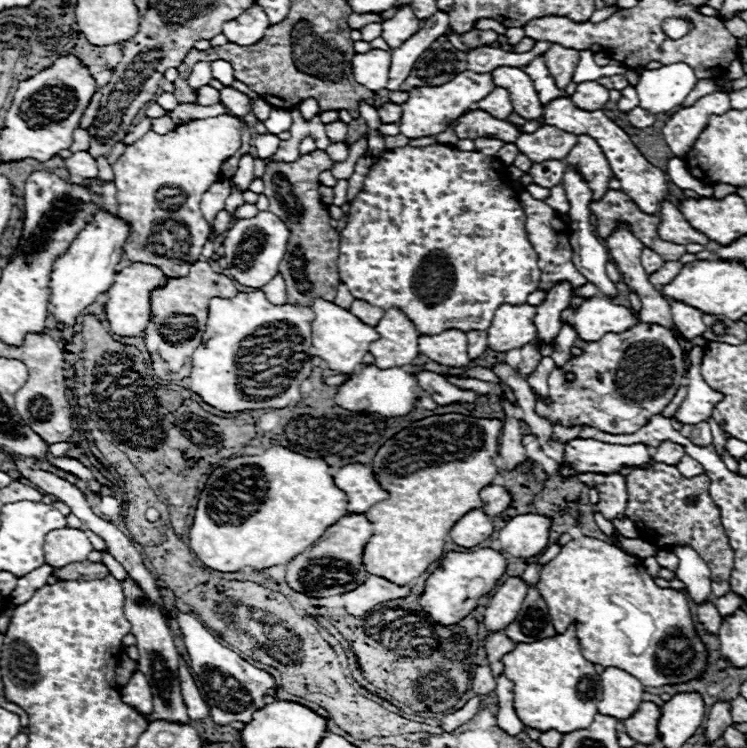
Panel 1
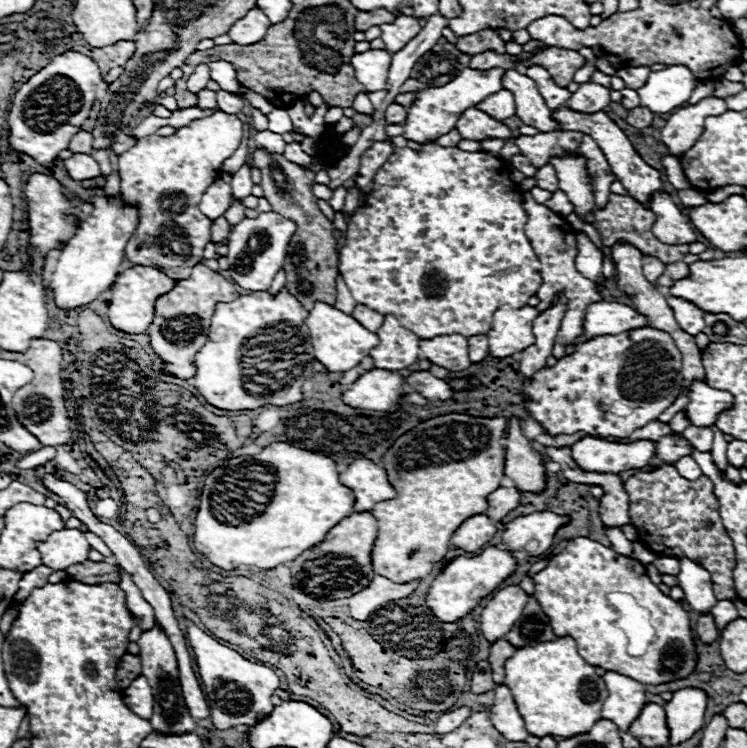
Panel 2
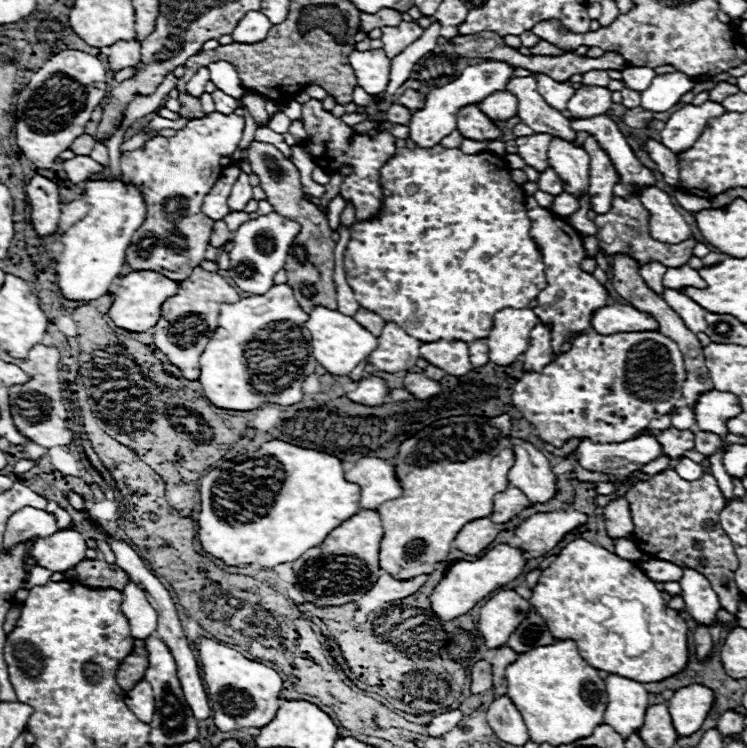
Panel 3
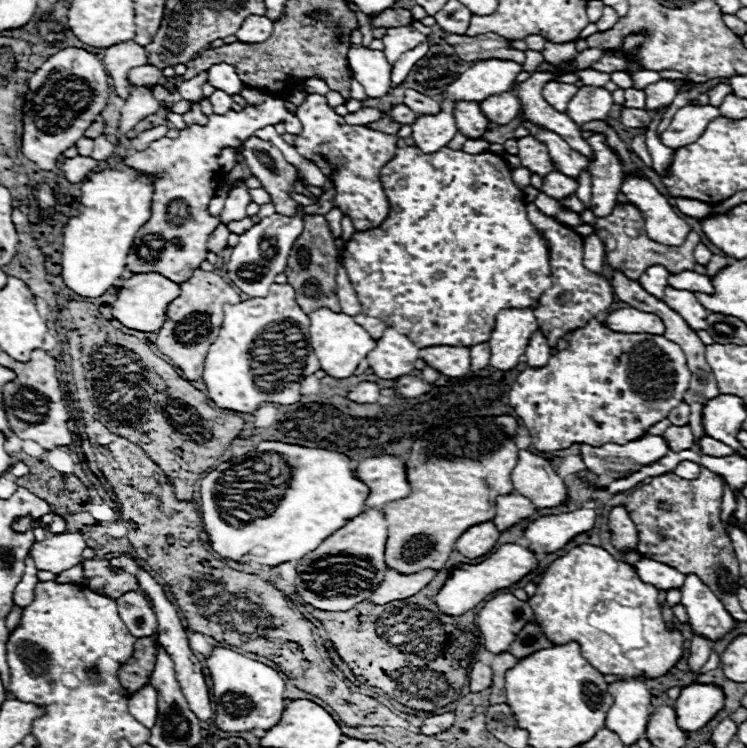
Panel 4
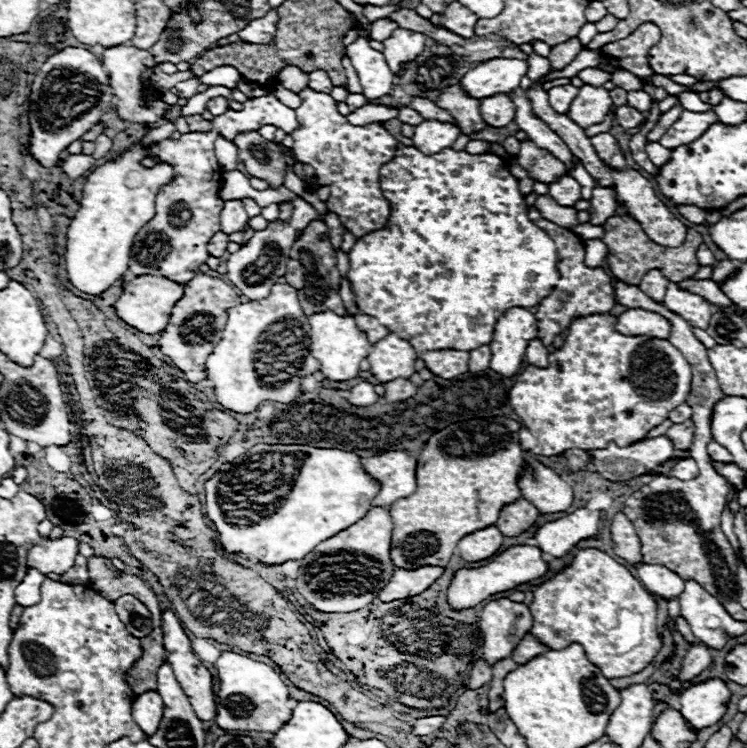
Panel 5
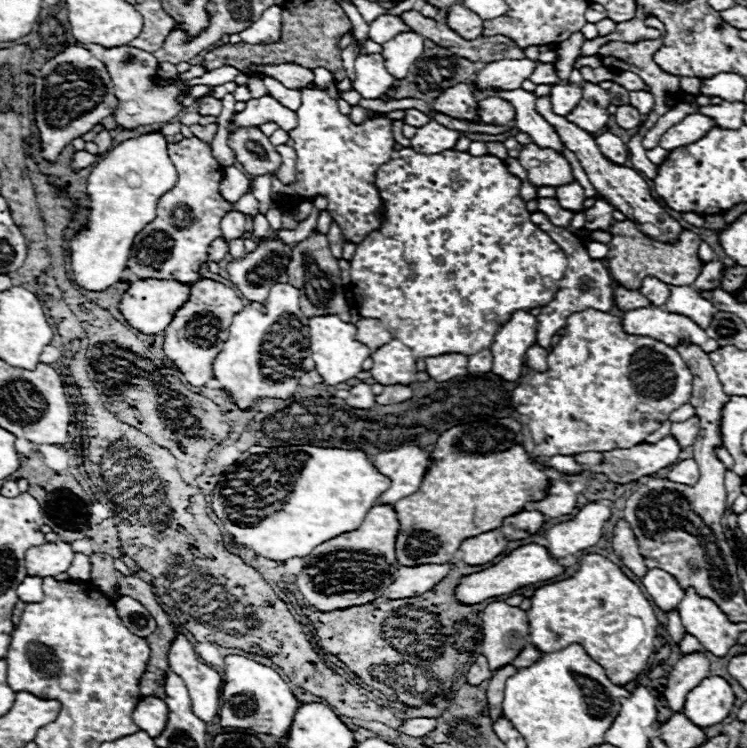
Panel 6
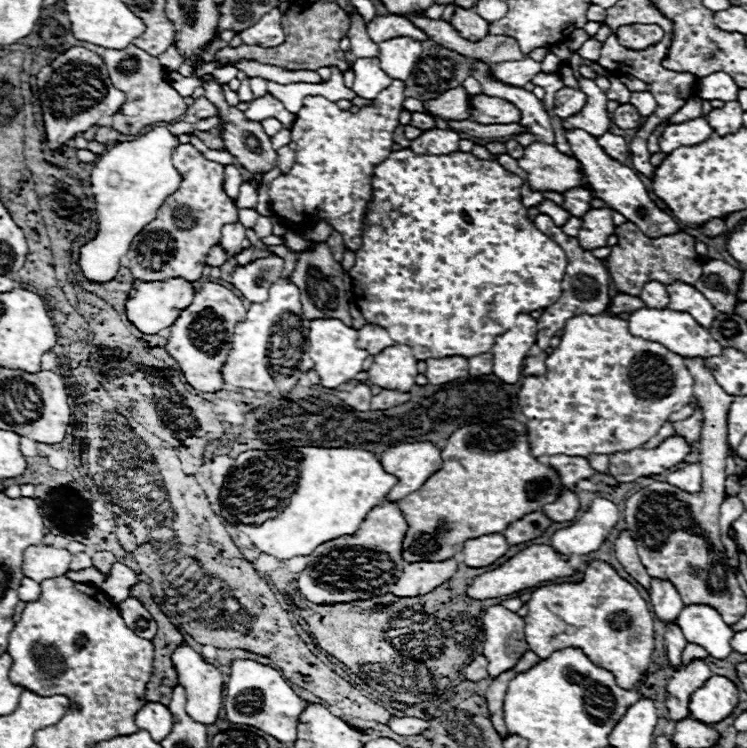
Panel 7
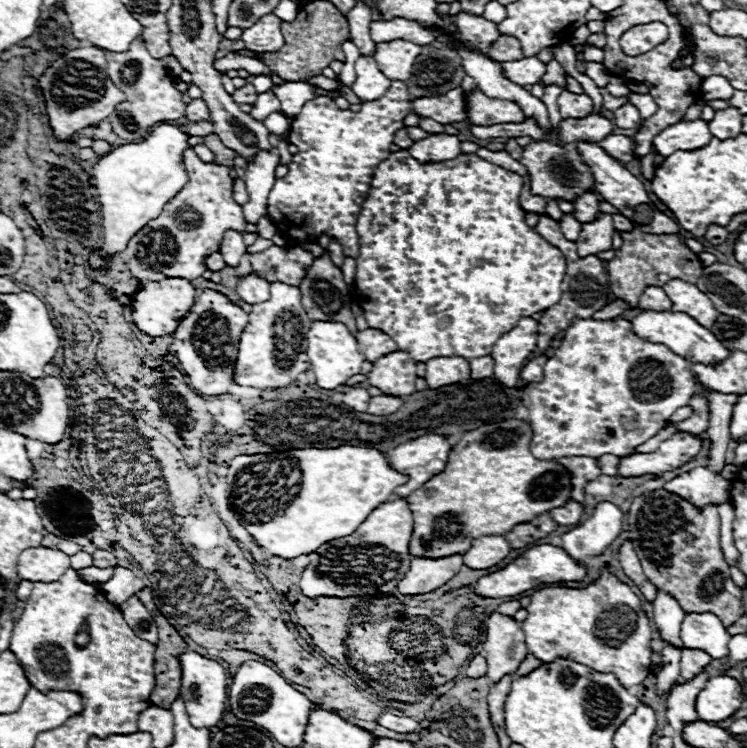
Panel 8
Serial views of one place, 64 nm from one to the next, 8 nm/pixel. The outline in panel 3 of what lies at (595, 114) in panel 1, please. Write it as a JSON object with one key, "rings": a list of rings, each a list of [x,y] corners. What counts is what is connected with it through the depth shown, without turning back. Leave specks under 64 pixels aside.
{"rings":[[[606,114],[592,118],[570,118],[570,124],[574,132],[588,132],[590,136],[596,136],[596,142],[608,152],[608,156],[612,156],[612,164],[620,176],[622,186],[638,184],[636,188],[640,188],[656,184],[654,172],[636,158],[616,122],[612,122]]]}

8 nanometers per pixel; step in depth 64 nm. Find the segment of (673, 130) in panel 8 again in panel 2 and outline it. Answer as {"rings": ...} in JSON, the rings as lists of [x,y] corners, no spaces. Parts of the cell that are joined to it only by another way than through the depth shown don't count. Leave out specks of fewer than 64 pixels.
{"rings":[[[708,96],[692,106],[678,108],[662,128],[662,142],[668,146],[670,154],[682,156],[696,140],[700,138],[700,132],[704,132],[704,120],[708,116],[720,116],[726,112],[726,100]]]}

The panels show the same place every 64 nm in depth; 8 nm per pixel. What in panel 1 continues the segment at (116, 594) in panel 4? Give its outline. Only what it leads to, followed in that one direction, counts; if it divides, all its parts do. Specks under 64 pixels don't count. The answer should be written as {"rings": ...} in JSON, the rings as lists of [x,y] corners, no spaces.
{"rings":[[[80,562],[80,564],[68,564],[68,568],[54,568],[52,576],[56,576],[58,580],[96,580],[100,576],[106,576],[108,570],[104,564],[100,562]]]}

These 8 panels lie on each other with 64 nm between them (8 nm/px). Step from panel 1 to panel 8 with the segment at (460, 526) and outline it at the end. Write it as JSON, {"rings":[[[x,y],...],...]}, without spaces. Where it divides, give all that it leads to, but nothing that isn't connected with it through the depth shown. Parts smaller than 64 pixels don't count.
{"rings":[[[480,536],[472,540],[468,552],[464,552],[464,564],[474,570],[484,570],[496,566],[502,558],[506,558],[510,546],[504,536]]]}

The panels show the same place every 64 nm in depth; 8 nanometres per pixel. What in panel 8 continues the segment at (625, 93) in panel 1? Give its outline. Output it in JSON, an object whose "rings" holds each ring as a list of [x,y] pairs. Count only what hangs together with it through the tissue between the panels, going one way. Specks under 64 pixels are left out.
{"rings":[[[630,94],[630,102],[638,108],[638,112],[640,112],[640,118],[648,118],[648,116],[652,116],[652,114],[656,114],[656,102],[654,102],[654,98],[650,96],[650,94]]]}

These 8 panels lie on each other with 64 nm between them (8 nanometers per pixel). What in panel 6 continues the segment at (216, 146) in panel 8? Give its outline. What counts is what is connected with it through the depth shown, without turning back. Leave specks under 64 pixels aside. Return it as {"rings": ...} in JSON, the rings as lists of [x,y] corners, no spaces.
{"rings":[[[192,124],[190,130],[192,130],[194,136],[198,136],[198,138],[202,138],[202,140],[206,140],[206,142],[212,142],[212,138],[214,138],[214,134],[216,134],[216,124],[208,124],[208,126]]]}

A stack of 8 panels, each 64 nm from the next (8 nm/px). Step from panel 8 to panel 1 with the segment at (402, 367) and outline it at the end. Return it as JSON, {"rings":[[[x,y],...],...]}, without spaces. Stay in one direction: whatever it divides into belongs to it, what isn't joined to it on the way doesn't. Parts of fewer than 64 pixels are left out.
{"rings":[[[390,308],[376,324],[376,332],[380,332],[380,340],[372,344],[370,352],[376,358],[374,362],[380,368],[394,368],[410,364],[418,354],[418,332],[412,320],[404,316],[398,308]]]}

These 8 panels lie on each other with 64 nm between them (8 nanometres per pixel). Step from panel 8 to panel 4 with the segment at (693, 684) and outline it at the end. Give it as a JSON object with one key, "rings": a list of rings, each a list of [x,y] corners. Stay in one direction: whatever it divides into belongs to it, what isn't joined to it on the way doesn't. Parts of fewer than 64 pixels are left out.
{"rings":[[[694,634],[694,638],[692,638],[692,646],[690,646],[690,658],[688,658],[688,664],[690,664],[690,668],[696,672],[696,670],[700,670],[704,664],[706,664],[706,660],[708,660],[708,654],[710,654],[710,640],[708,638],[704,638],[704,636],[700,636],[700,634]]]}

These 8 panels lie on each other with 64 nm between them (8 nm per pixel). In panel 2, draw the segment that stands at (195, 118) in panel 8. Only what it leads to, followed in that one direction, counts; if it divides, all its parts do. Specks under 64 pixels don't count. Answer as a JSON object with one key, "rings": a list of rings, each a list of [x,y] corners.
{"rings":[[[218,90],[216,100],[218,100],[218,108],[226,114],[238,114],[244,110],[244,98],[240,94]]]}

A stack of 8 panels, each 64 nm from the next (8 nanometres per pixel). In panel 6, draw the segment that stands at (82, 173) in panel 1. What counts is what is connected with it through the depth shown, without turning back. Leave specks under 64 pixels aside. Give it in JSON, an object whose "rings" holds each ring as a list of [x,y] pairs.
{"rings":[[[80,150],[72,156],[72,170],[82,170],[82,168],[88,168],[96,162],[98,162],[98,158],[94,154],[88,154],[86,150]]]}

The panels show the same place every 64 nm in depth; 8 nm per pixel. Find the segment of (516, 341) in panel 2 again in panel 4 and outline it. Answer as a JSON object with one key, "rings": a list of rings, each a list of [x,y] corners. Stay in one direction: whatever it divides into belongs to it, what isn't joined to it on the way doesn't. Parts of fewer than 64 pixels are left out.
{"rings":[[[508,308],[496,316],[490,344],[490,366],[512,370],[524,354],[532,332],[538,330],[538,320],[530,308]]]}

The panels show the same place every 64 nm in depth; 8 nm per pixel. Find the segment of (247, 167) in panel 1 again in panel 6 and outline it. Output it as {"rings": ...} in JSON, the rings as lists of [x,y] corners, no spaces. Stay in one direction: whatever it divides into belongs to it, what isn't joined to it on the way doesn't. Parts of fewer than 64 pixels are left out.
{"rings":[[[232,208],[232,212],[228,212],[228,214],[224,216],[224,220],[220,222],[222,236],[224,236],[226,240],[236,240],[236,238],[240,238],[240,236],[244,234],[244,224],[246,224],[246,216],[244,216],[240,210]]]}

